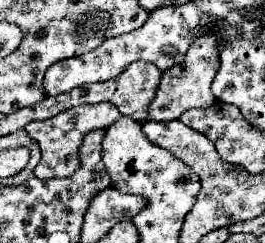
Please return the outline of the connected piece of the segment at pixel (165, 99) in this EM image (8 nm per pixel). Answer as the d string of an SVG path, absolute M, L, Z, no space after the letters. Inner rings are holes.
M208 31L194 39L184 61L178 67L170 67L168 71L162 73L156 95L148 107L146 121L172 121L172 119L178 119L184 111L192 107L206 109L208 105L212 105L214 97L210 91L210 83L218 71L218 45L220 45L220 37L214 31L212 33Z

